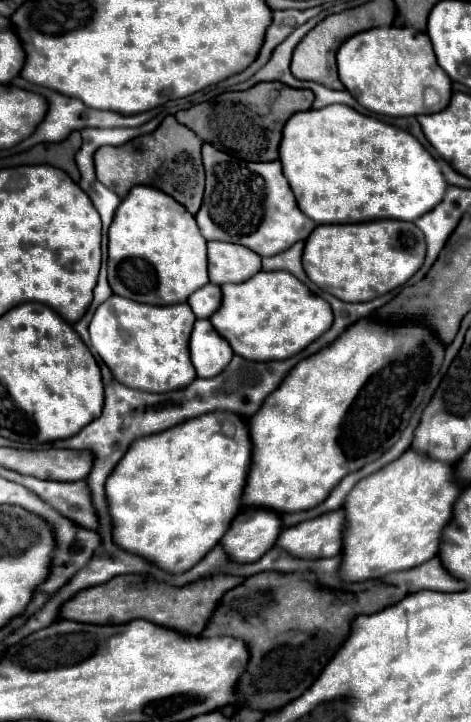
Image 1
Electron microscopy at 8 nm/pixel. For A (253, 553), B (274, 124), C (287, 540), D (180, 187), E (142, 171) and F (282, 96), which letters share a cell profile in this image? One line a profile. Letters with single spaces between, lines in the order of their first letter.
A
B F
C
D E

